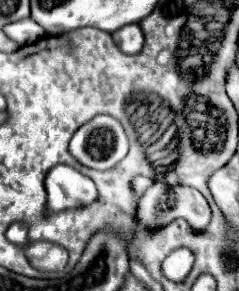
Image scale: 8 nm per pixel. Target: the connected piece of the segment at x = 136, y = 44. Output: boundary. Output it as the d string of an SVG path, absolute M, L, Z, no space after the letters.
M130 24L130 26L124 26L120 30L116 30L112 34L116 46L124 52L124 54L138 54L144 46L144 34L142 34L142 28L140 24Z

